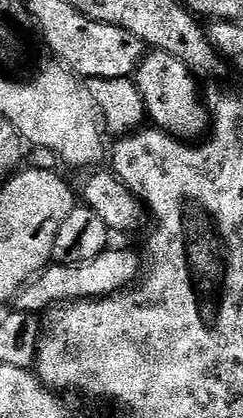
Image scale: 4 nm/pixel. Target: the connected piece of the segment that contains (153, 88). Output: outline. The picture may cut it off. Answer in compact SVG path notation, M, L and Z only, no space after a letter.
M147 50L137 69L136 82L144 101L146 118L155 128L167 131L169 135L175 135L183 141L197 140L203 134L202 126L208 123L208 108L203 92L198 92L199 80L188 69L188 65L180 61L180 57L172 57L172 53L163 51Z

